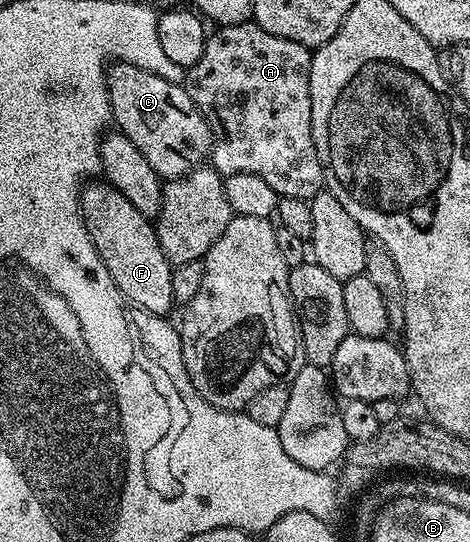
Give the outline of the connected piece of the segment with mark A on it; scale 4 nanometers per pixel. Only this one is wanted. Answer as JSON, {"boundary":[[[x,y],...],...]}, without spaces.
{"boundary":[[[248,20],[236,26],[218,27],[208,37],[205,44],[205,52],[201,52],[201,60],[193,64],[185,74],[185,89],[193,100],[193,104],[199,106],[209,125],[211,125],[211,152],[209,162],[220,175],[226,176],[237,172],[253,173],[265,180],[275,193],[282,197],[297,197],[310,200],[324,189],[323,165],[317,156],[317,148],[313,144],[313,108],[311,107],[311,56],[312,51],[308,47],[297,44],[293,40],[285,40],[281,36],[273,36],[273,32],[265,32],[265,28],[256,26],[254,21]]]}

